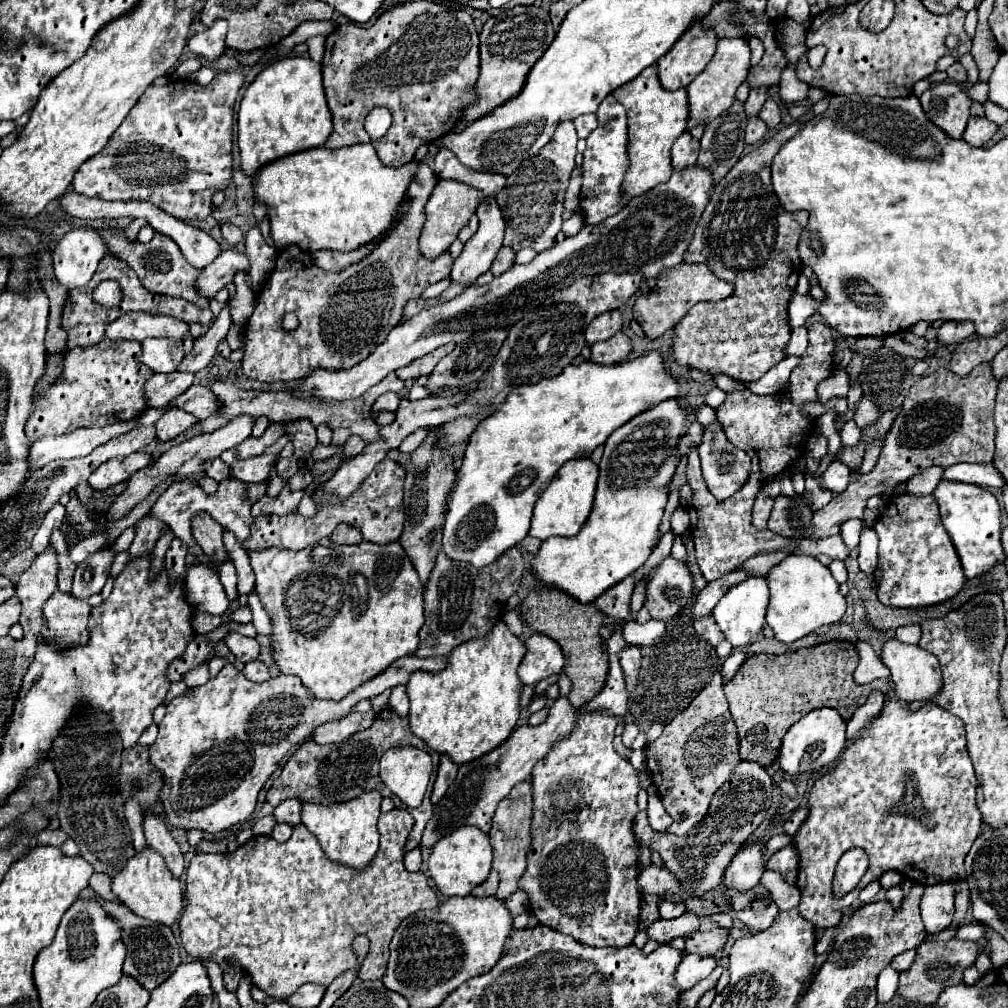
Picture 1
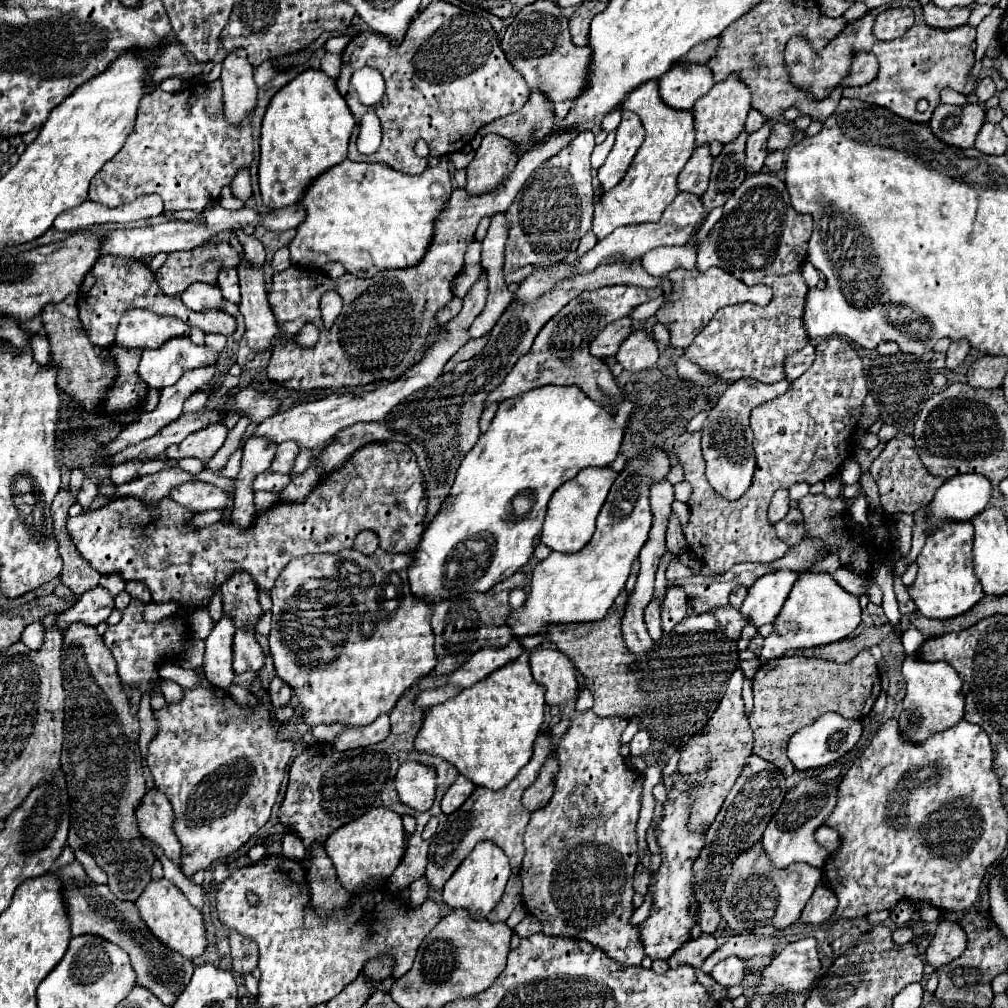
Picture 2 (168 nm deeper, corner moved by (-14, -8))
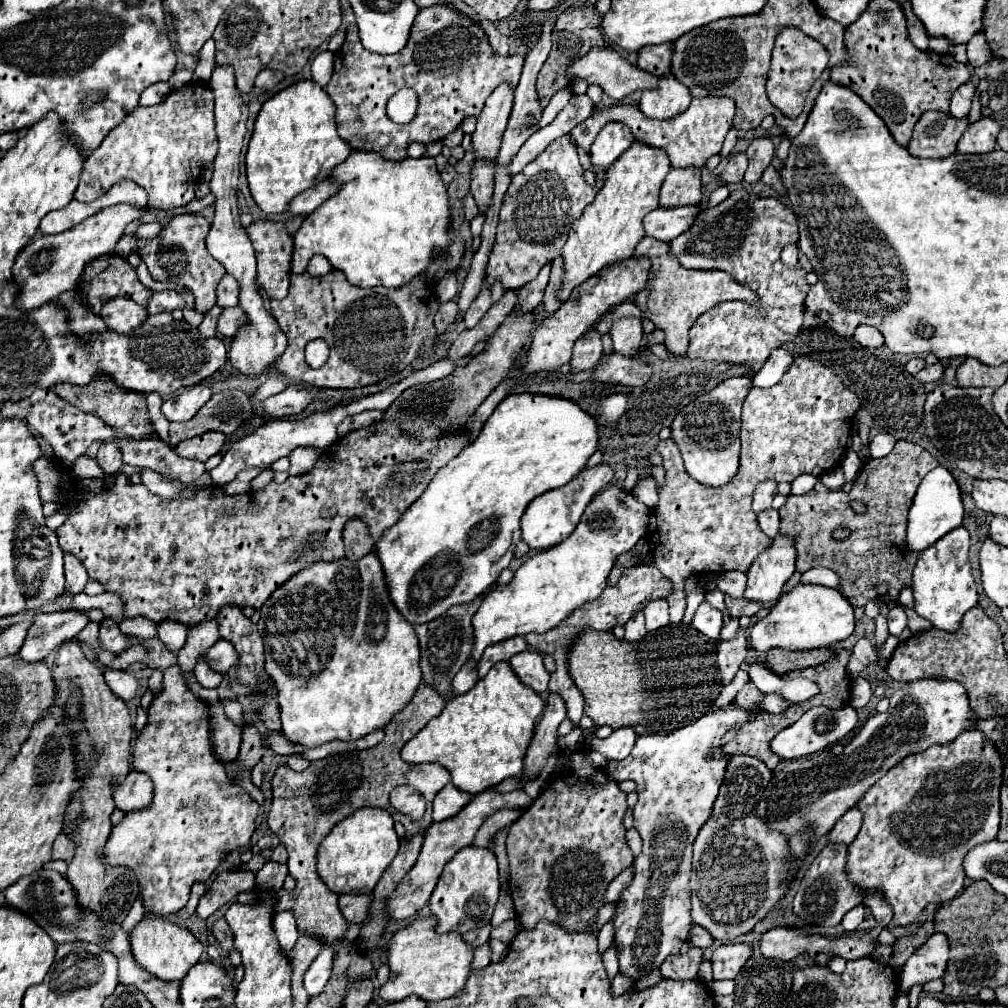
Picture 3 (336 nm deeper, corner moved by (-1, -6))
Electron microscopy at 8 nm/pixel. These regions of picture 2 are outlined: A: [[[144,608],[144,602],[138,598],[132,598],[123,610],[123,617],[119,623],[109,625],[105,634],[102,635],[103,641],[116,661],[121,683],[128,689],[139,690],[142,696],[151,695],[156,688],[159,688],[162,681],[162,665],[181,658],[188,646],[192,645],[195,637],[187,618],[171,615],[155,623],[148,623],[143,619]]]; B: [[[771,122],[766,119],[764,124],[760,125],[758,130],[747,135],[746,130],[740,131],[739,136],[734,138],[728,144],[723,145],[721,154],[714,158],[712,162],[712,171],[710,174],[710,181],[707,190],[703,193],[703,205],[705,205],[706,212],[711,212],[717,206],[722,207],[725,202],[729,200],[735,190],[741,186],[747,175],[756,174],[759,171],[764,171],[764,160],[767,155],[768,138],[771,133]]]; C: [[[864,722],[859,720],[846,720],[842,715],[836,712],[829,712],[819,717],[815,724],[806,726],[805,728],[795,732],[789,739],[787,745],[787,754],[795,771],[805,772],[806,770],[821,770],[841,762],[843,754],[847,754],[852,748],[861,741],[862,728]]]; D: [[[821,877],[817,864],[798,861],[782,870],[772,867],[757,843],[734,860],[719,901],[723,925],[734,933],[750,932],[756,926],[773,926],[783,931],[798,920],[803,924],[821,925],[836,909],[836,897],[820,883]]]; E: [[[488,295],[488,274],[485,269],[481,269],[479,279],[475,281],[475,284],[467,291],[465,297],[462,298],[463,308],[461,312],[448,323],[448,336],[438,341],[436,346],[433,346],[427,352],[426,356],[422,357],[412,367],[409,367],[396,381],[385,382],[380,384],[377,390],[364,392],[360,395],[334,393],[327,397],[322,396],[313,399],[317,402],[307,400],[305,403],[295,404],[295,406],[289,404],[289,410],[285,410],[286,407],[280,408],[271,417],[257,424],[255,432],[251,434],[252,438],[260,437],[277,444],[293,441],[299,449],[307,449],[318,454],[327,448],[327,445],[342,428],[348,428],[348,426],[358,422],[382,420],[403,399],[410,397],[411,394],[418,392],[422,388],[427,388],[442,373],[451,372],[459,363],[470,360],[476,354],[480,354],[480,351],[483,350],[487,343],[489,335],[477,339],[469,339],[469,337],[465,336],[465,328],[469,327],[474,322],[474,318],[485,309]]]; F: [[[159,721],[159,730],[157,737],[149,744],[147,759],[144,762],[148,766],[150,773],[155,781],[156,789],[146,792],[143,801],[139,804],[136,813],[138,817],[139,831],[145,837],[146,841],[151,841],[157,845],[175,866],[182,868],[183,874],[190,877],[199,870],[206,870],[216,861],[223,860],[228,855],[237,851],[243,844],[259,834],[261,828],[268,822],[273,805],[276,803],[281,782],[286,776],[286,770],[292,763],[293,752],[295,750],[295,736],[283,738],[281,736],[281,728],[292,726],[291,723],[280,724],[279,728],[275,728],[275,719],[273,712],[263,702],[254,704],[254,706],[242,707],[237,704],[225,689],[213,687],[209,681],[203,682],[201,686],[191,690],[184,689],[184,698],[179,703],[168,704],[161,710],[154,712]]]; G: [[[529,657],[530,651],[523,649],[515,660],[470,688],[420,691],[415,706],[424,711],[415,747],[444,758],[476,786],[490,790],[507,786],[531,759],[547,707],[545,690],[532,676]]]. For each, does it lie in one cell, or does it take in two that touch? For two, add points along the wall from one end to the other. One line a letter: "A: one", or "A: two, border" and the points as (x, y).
A: one
B: two, border (748, 135), (744, 150), (744, 166), (748, 174)
C: one
D: two, border (819, 883), (806, 901), (798, 915), (798, 919)
E: two, border (469, 339), (445, 362), (442, 368), (443, 372)
F: two, border (155, 789), (168, 800), (172, 808), (172, 829), (178, 837), (181, 846), (182, 867)
G: two, border (462, 689), (459, 693), (444, 701), (427, 706), (424, 709)

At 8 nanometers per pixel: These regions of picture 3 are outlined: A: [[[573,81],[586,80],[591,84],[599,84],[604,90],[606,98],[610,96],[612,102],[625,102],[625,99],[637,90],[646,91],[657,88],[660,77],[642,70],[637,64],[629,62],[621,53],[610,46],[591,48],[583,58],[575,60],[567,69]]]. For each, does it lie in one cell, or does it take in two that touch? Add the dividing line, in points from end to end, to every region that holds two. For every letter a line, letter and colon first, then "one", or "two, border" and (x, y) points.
A: one

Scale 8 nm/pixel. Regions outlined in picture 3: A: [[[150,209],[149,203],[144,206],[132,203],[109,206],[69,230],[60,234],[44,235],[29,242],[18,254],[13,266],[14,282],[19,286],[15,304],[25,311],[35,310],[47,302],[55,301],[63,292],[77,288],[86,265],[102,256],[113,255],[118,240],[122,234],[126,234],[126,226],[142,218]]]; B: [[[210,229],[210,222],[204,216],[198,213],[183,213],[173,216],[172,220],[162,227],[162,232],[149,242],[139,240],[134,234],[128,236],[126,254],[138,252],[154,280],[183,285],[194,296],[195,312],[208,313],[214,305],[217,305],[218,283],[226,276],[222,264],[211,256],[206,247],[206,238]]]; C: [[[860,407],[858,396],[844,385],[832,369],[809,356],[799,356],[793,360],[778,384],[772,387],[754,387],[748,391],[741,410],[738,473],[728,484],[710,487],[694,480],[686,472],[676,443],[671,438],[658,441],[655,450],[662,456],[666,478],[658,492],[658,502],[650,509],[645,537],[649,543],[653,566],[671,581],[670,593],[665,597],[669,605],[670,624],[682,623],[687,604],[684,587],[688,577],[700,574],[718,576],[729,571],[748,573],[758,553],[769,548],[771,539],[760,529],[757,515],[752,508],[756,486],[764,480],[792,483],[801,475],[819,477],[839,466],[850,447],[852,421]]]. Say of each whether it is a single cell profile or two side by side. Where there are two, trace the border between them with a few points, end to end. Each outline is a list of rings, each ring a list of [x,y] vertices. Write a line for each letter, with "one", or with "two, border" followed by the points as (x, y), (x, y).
A: one
B: one
C: one

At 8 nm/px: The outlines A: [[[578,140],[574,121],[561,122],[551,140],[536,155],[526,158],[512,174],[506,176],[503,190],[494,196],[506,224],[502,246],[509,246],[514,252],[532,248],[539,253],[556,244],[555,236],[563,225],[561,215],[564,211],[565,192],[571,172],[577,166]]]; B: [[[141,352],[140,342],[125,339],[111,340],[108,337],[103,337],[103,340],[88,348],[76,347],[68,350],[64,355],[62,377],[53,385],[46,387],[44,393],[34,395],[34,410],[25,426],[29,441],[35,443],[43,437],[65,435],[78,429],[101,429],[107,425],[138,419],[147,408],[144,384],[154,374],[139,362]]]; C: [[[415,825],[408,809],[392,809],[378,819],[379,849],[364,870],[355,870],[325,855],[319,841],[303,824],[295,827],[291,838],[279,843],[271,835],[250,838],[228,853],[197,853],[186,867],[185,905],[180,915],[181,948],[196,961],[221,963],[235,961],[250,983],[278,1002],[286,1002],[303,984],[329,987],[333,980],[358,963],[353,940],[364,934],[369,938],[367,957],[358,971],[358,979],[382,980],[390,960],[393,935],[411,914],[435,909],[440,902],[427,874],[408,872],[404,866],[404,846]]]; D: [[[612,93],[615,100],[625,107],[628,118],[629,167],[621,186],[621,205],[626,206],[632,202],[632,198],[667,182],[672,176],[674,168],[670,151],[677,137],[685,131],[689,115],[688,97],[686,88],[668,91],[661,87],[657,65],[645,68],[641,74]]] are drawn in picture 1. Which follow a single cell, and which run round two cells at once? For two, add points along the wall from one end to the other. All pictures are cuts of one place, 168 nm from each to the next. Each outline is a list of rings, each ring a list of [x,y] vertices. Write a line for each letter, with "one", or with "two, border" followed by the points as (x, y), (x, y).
A: one
B: one
C: one
D: one

